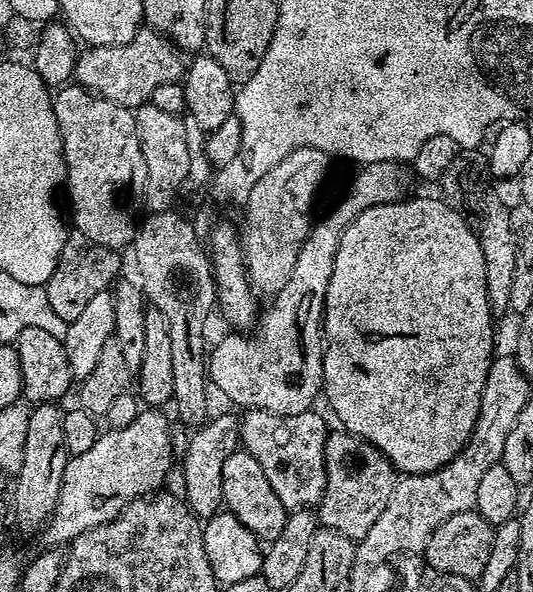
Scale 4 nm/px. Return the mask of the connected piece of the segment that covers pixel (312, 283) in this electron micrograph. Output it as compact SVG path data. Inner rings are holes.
M386 160L385 162L369 162L368 164L362 165L358 169L359 173L351 180L351 185L344 190L339 196L339 201L324 214L323 217L316 219L311 225L309 234L305 238L305 242L301 246L301 254L297 254L297 262L293 265L293 274L289 274L289 282L285 282L285 286L281 286L281 290L276 292L273 299L270 301L271 304L266 305L265 311L258 317L257 330L252 331L250 334L244 334L242 331L235 330L227 336L224 340L219 340L215 344L215 349L210 349L209 355L206 357L205 363L207 365L207 375L210 383L215 384L232 400L235 404L240 404L240 409L250 410L252 408L261 408L266 412L272 412L273 414L281 414L282 416L296 416L302 412L310 412L316 407L315 399L320 399L323 391L323 350L325 347L325 337L323 334L323 311L325 310L325 298L327 297L327 291L329 290L329 278L333 278L333 262L337 258L337 246L339 245L339 239L341 234L345 234L345 230L349 226L349 222L353 222L353 218L357 218L357 214L361 214L365 210L369 210L373 206L378 204L394 204L397 200L404 199L405 192L403 192L403 168L402 163Z

